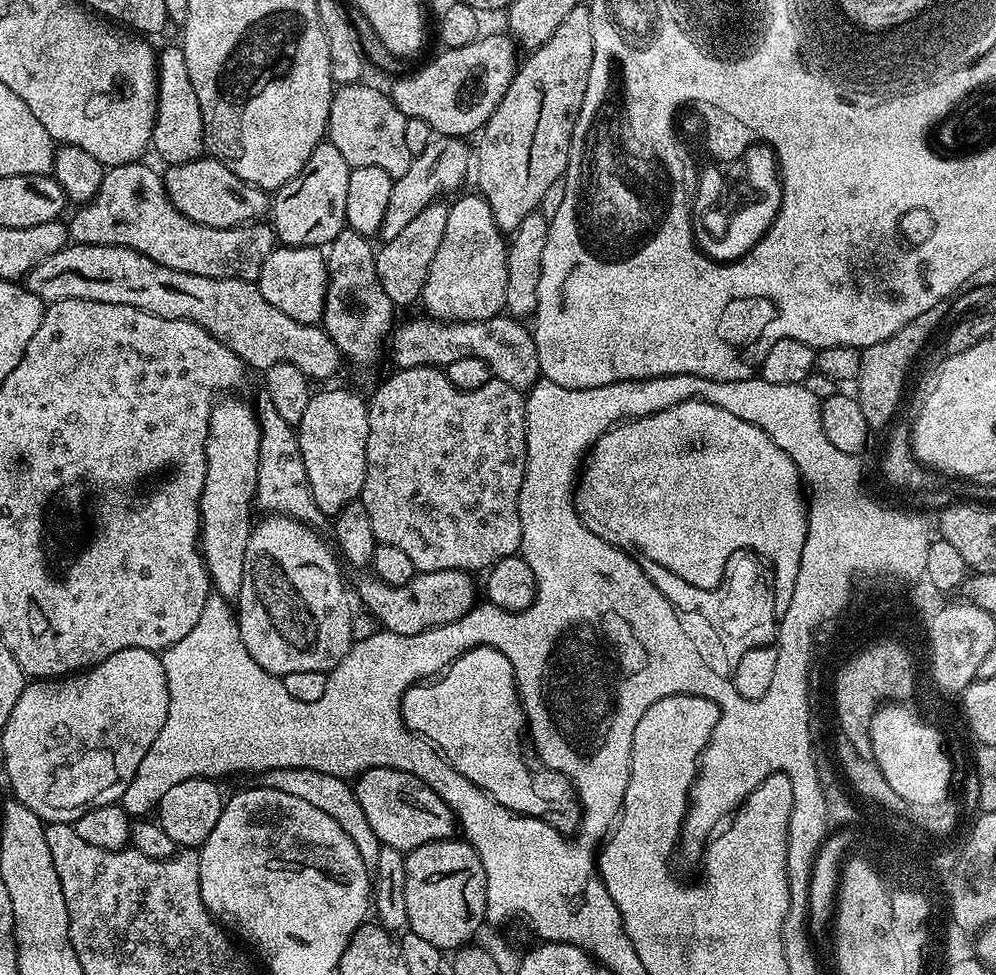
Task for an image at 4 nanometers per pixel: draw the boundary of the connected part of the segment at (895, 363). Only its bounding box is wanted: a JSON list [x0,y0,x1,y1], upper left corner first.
[854,303,948,429]

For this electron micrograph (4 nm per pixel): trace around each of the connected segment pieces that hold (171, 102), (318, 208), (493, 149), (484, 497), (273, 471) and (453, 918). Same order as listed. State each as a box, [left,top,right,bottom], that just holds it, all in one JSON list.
[[152,47,204,161],[270,142,352,249],[474,3,594,234],[359,365,526,574],[255,398,322,526],[404,838,486,950]]

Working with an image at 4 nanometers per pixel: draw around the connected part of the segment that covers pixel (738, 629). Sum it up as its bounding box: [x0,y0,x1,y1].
[639,553,776,645]

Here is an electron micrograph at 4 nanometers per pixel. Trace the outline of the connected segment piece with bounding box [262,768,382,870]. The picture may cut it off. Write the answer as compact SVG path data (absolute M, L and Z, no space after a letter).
M275 768L262 773L263 787L270 790L278 790L281 794L290 794L293 798L302 798L310 802L310 806L318 806L318 810L323 810L325 814L330 814L342 830L350 837L350 842L358 846L358 854L362 854L362 862L369 870L374 870L378 866L378 854L381 850L378 834L374 834L374 829L370 827L370 822L366 818L366 813L362 811L362 805L356 797L356 789L348 780L343 780L330 774L322 774L322 770L306 770L305 768Z

